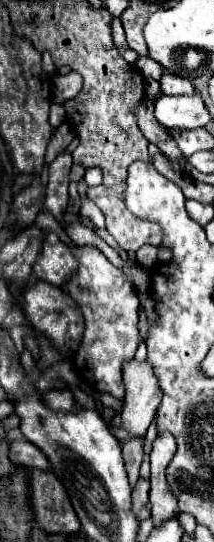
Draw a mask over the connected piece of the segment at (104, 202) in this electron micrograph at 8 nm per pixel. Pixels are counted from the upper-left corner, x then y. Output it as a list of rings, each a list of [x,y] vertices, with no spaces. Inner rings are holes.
[[[124,183],[116,185],[114,189],[106,189],[104,185],[100,185],[94,189],[88,189],[86,197],[90,201],[96,201],[96,205],[102,209],[106,217],[108,233],[114,235],[116,243],[124,251],[136,251],[144,243],[158,245],[162,241],[160,227],[156,223],[140,221],[138,217],[134,217],[120,199],[122,191],[124,191]]]

